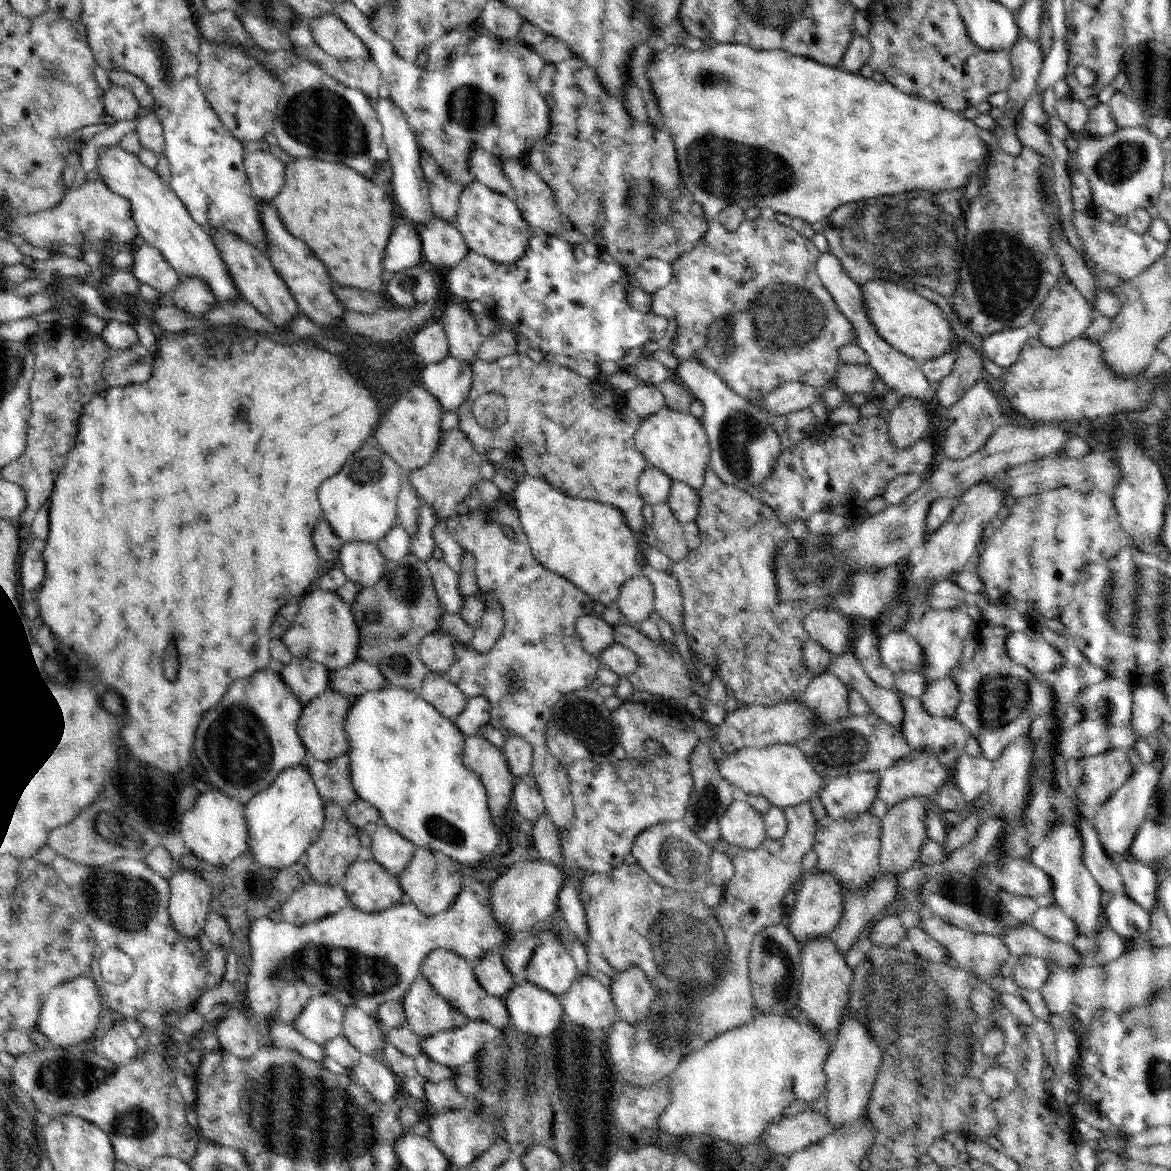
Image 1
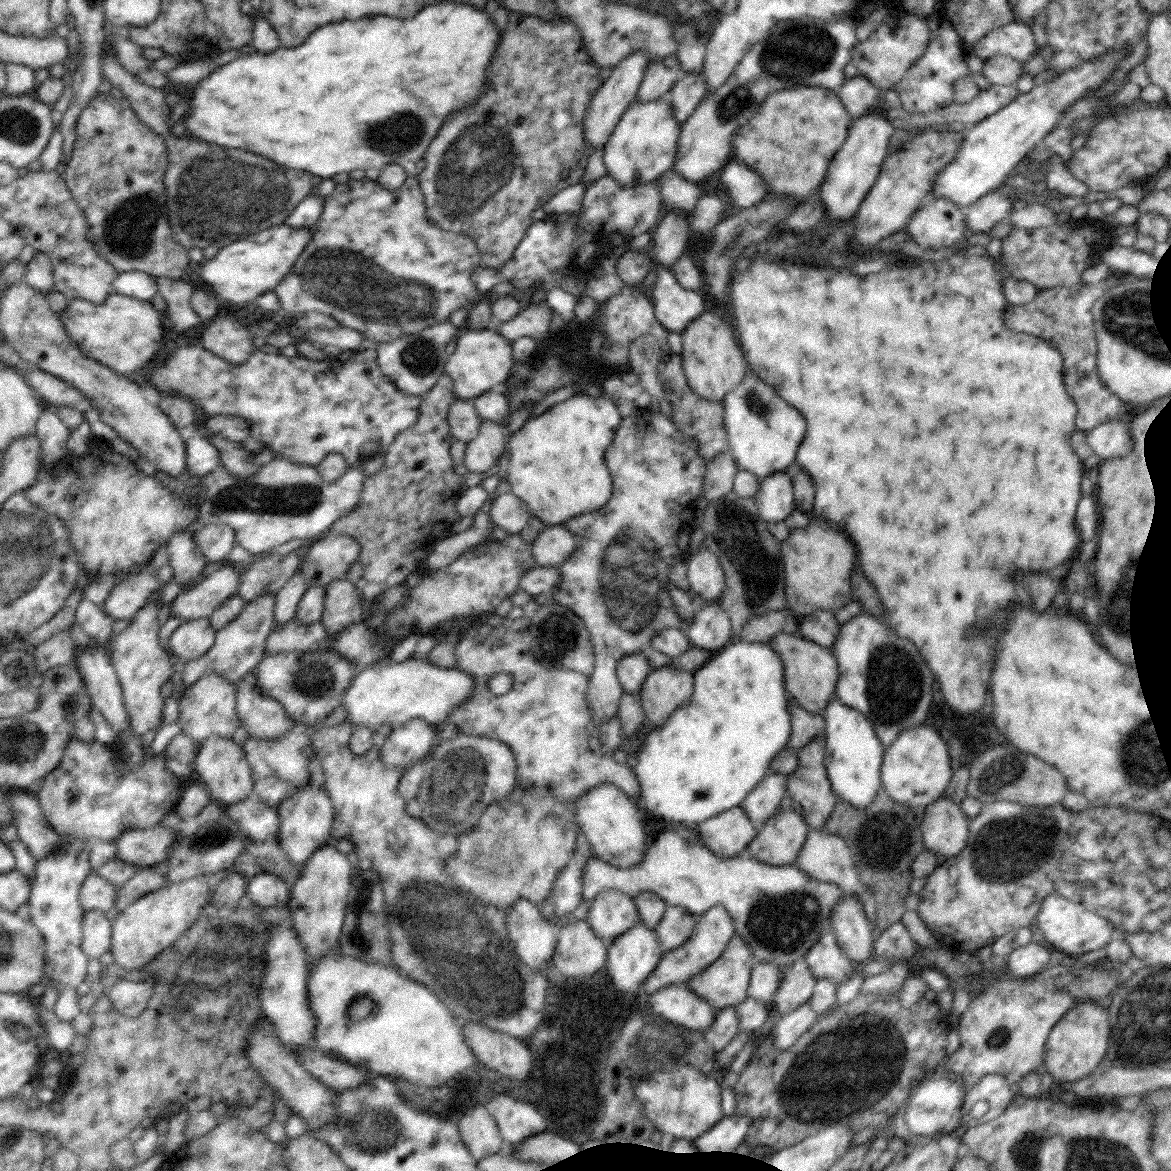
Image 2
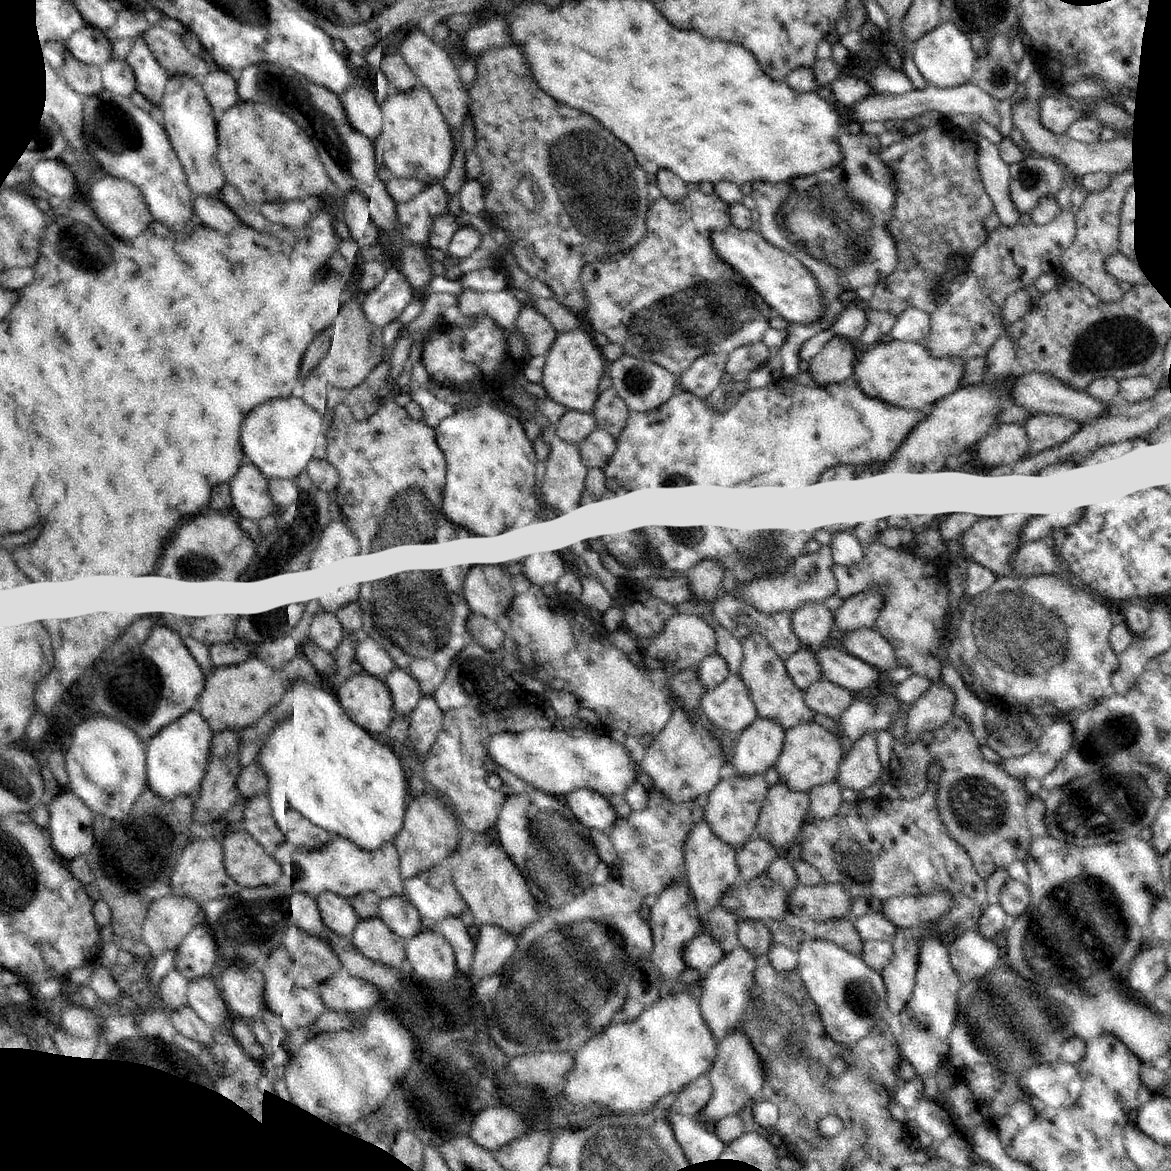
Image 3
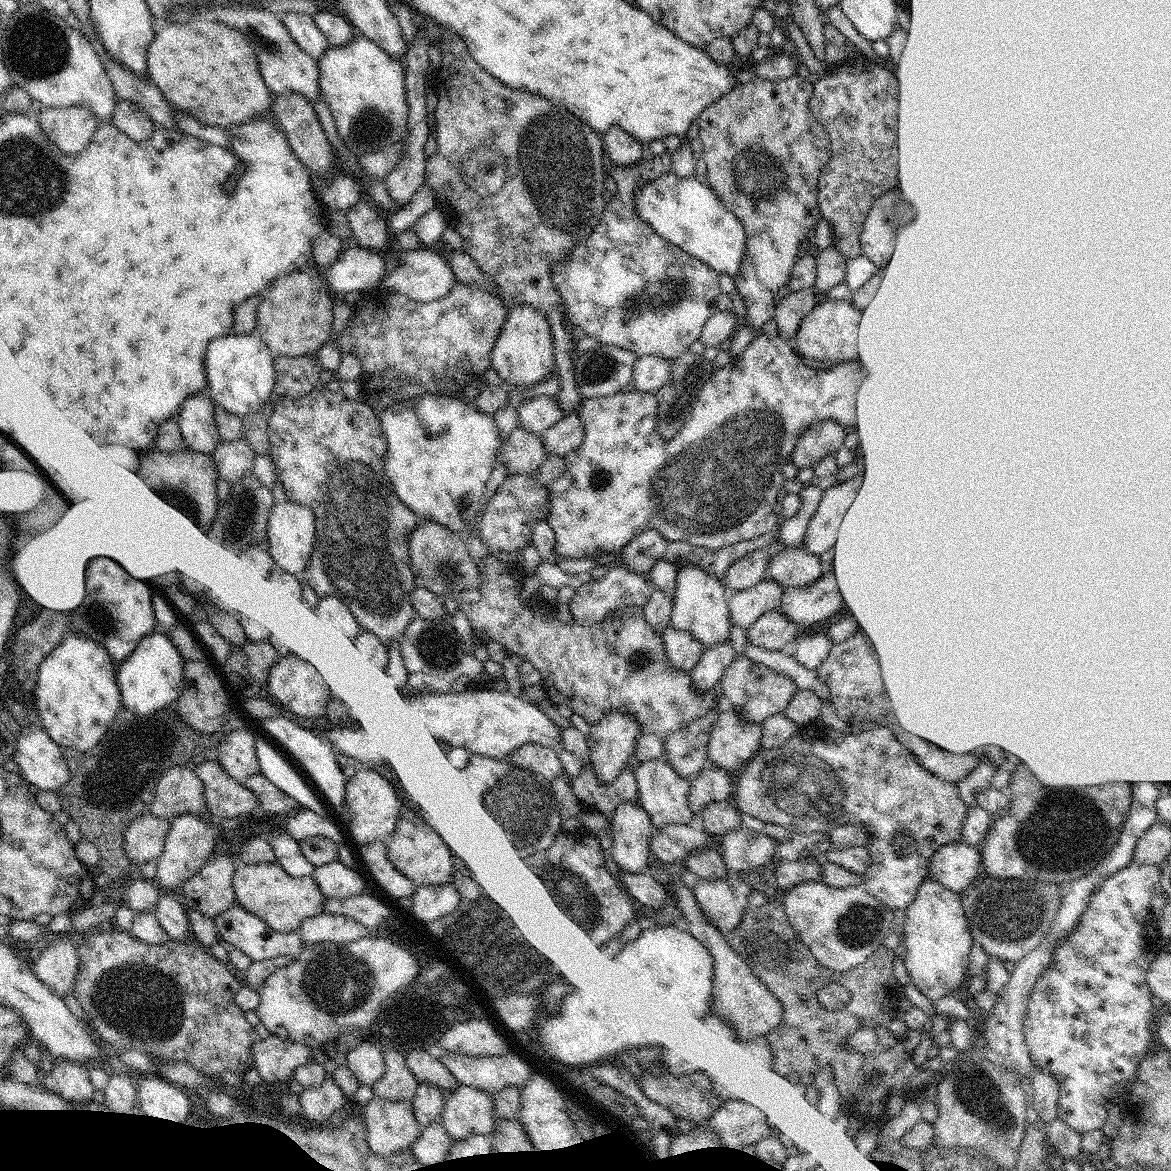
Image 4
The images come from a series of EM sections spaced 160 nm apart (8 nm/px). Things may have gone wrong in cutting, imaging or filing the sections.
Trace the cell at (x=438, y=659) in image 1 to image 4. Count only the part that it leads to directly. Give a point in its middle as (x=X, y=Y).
(x=291, y=533)

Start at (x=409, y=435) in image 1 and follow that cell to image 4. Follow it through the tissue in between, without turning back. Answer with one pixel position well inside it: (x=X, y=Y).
(x=296, y=320)

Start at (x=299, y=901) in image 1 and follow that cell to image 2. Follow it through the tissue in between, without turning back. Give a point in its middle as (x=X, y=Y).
(x=824, y=856)

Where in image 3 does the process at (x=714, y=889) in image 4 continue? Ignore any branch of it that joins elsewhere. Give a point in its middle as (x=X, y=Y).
(x=727, y=988)

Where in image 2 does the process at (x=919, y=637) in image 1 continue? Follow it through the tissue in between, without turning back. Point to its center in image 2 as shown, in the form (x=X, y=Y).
(x=187, y=563)

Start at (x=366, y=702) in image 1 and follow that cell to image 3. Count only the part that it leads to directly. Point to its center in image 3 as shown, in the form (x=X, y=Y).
(x=342, y=778)

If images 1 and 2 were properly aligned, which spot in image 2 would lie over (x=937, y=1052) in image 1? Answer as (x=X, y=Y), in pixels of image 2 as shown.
(x=207, y=1012)

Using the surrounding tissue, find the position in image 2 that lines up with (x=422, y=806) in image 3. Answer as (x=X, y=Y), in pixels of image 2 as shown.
(x=599, y=772)

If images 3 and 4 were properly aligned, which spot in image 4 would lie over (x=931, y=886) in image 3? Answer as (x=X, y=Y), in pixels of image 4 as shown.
(x=895, y=802)

